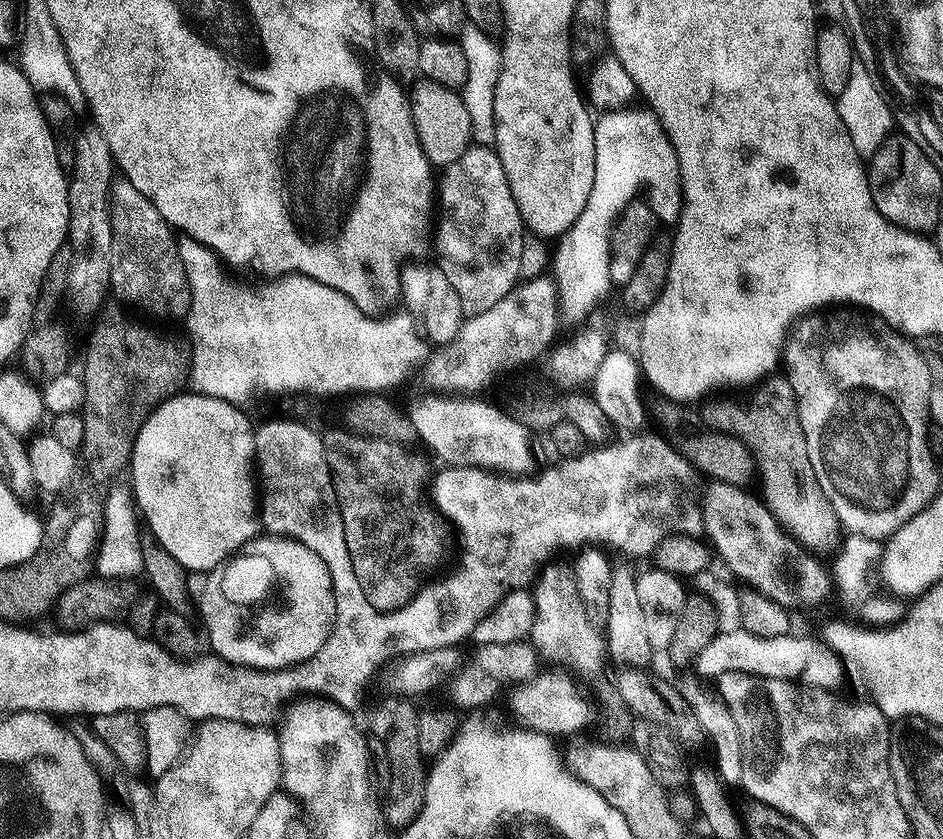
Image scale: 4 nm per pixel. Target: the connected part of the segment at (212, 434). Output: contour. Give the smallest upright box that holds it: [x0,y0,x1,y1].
[130,395,257,573]

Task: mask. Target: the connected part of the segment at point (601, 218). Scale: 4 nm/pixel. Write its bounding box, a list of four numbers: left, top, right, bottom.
[550,106,684,326]

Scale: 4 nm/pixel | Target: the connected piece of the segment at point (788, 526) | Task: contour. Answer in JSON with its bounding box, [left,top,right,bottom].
[703,374,842,553]

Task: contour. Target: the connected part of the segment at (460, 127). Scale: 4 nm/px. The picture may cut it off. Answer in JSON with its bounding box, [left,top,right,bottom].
[411,79,473,170]

